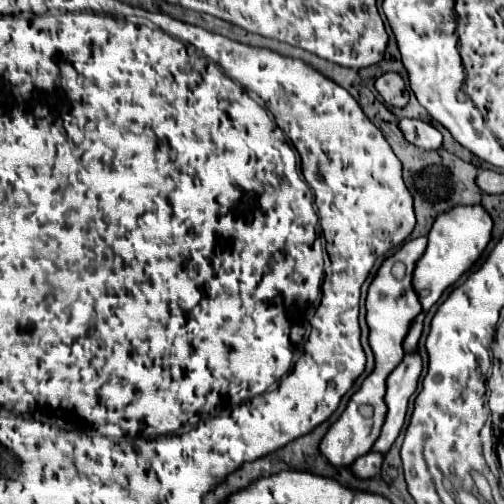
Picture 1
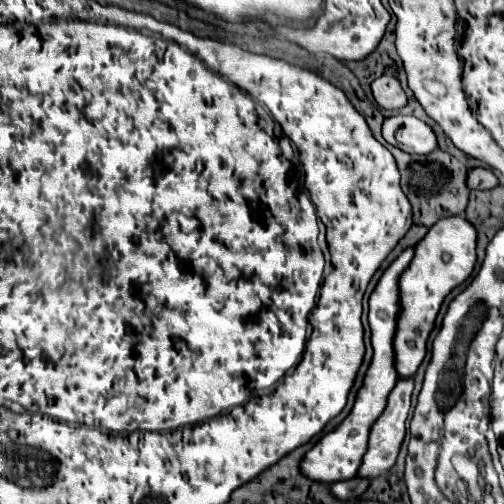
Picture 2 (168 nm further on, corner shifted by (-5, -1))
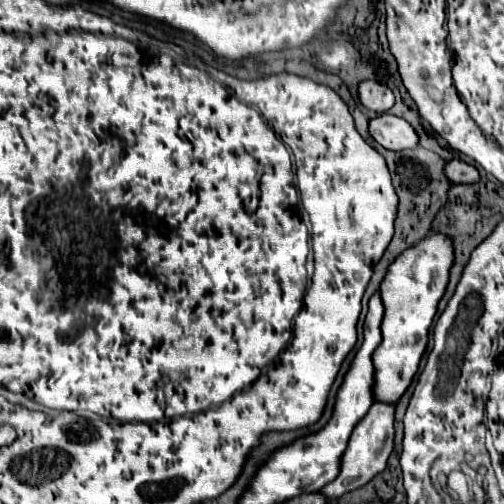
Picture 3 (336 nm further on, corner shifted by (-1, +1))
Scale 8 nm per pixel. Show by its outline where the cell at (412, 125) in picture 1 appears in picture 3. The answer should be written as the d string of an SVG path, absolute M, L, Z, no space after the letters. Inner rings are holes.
M380 114L370 120L368 124L370 136L388 150L406 150L418 146L418 136L414 128L398 116L392 114Z

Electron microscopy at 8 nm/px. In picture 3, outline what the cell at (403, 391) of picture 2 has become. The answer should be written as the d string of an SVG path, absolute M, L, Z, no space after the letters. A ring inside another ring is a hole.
M374 402L366 418L358 422L354 428L354 434L350 436L350 442L346 446L346 454L342 454L342 474L330 486L324 486L320 494L326 494L326 498L340 498L346 492L362 488L366 482L370 482L378 472L386 468L386 460L394 448L394 406Z

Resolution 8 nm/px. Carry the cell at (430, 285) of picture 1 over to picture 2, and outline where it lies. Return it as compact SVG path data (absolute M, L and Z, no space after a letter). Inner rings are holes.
M448 216L446 220L438 220L428 234L416 244L416 254L410 266L400 276L400 306L402 312L398 316L398 332L394 336L396 350L396 370L400 378L414 376L418 366L426 354L426 340L432 332L436 314L450 294L452 288L462 284L476 266L476 242L478 232L468 224L464 216Z

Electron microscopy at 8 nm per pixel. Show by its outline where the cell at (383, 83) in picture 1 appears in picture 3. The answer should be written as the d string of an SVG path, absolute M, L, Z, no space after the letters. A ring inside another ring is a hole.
M364 80L358 84L358 98L362 106L366 106L372 112L388 112L394 104L394 94L390 88L376 80Z

